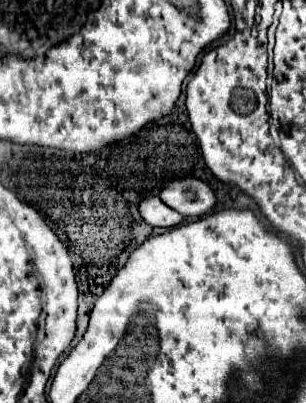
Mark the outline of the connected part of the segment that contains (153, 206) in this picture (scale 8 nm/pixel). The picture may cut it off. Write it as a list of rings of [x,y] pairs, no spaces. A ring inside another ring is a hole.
[[[150,196],[144,198],[140,202],[140,216],[146,220],[146,224],[150,226],[158,226],[158,228],[174,228],[178,224],[184,222],[184,216],[180,216],[176,210],[168,208],[158,196]]]

